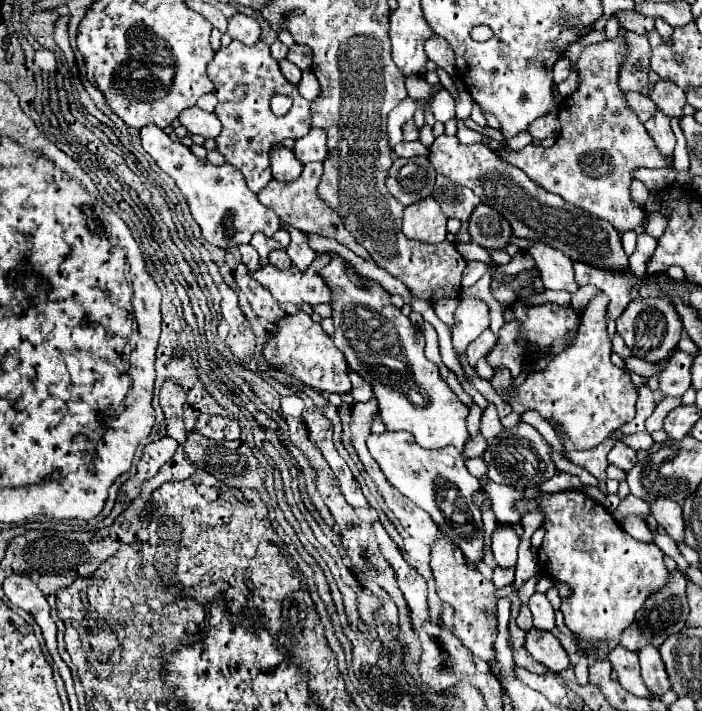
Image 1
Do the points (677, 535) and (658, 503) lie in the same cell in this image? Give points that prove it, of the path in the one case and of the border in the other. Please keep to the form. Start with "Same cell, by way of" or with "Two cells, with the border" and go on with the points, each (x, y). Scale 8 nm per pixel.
Same cell, by way of (671, 518)

